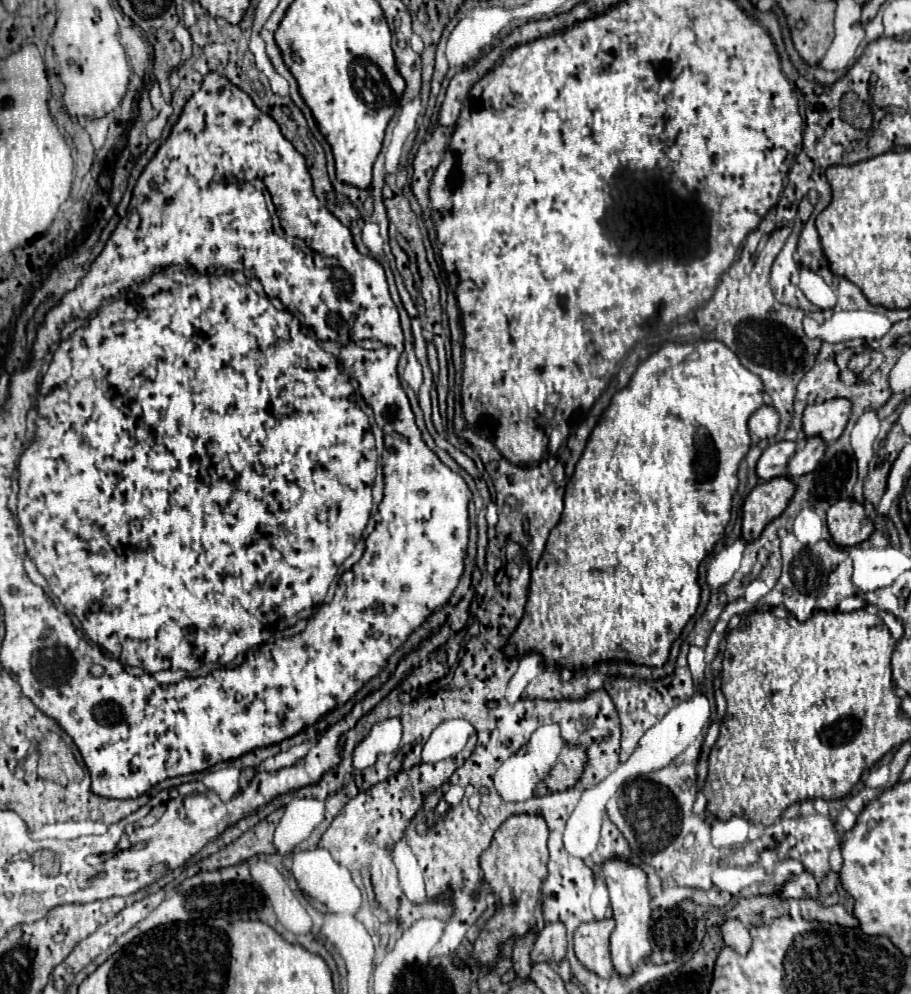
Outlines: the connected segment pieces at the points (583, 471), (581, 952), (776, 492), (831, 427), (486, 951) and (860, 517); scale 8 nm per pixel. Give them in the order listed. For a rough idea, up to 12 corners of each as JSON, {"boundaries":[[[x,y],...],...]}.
{"boundaries":[[[662,342],[566,486],[506,656],[662,666],[762,380]],[[614,920],[580,924],[576,958],[602,978],[614,974],[610,932]],[[772,478],[744,500],[742,538],[754,542],[794,494],[794,482]],[[834,398],[804,410],[802,432],[838,440],[850,402]],[[514,814],[480,856],[500,898],[474,956],[498,946],[536,924],[548,874],[548,826]],[[854,500],[828,510],[828,530],[842,548],[862,544],[874,520]]]}

